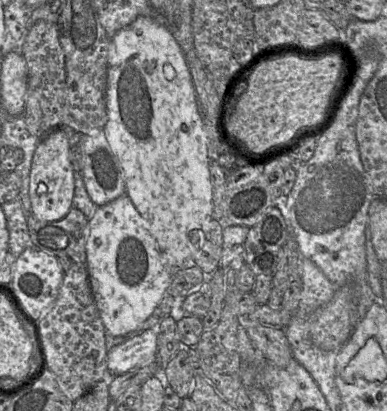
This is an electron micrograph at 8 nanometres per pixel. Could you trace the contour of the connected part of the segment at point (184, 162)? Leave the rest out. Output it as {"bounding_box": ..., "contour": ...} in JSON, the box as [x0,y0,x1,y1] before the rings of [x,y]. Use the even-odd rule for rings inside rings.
{"bounding_box":[103,16,214,270],"contour":[[[138,16],[111,37],[106,106],[108,118],[103,129],[119,162],[125,194],[132,200],[160,249],[176,260],[176,270],[196,266],[191,259],[188,234],[195,229],[206,232],[206,224],[214,219],[207,132],[184,53],[166,27],[146,16]]]}

